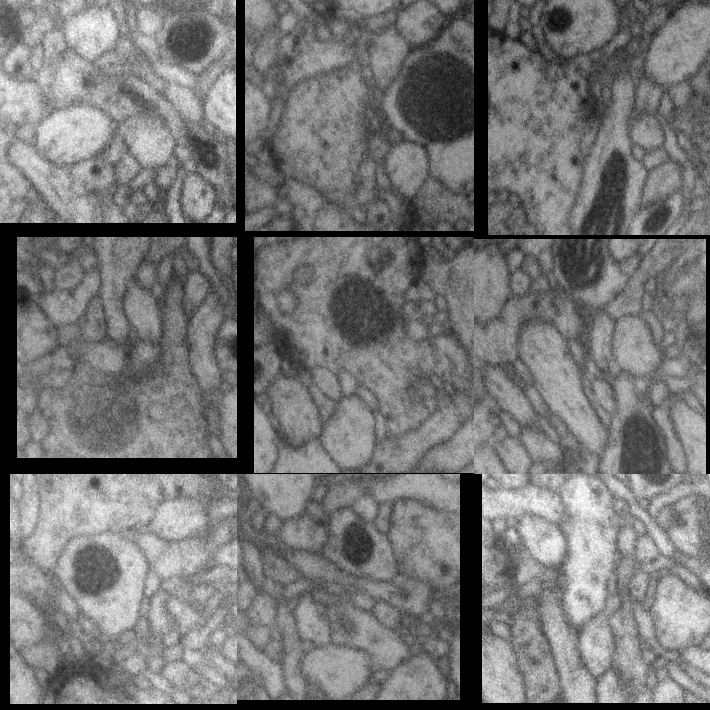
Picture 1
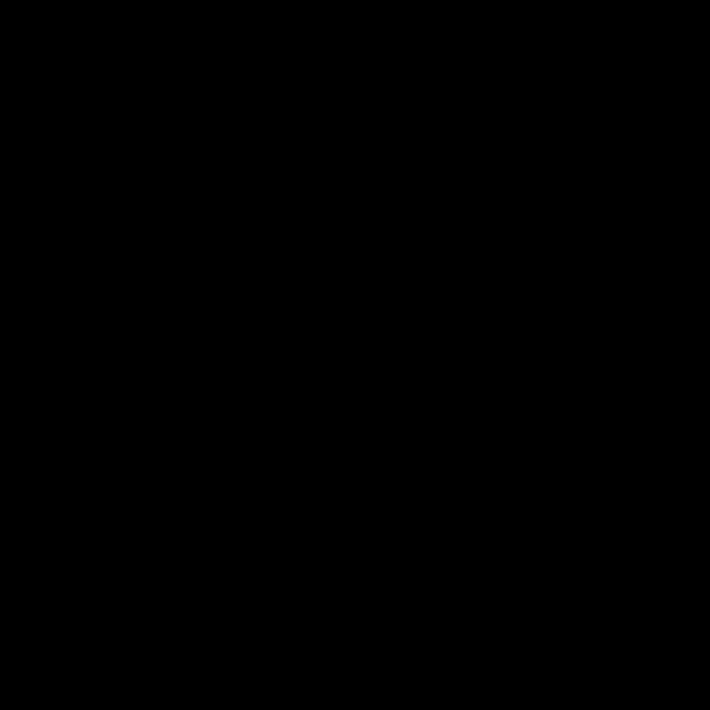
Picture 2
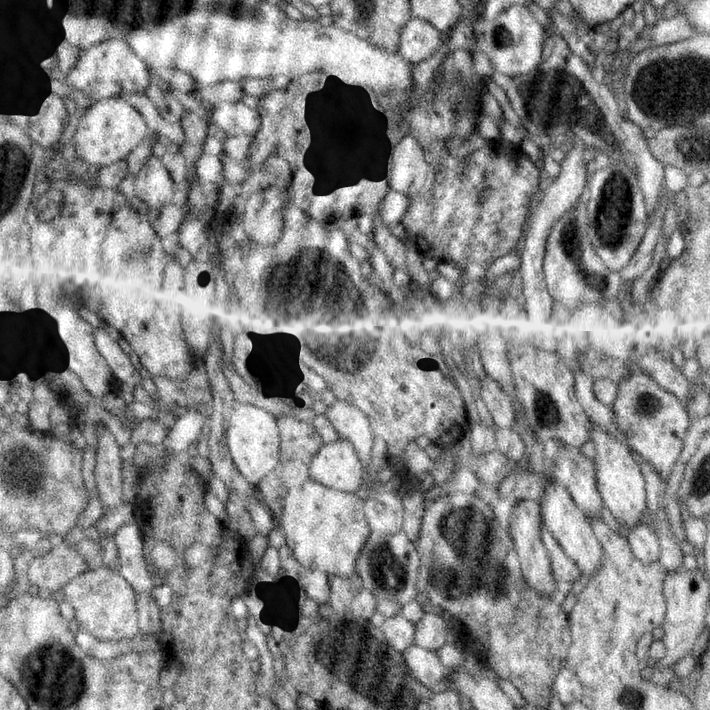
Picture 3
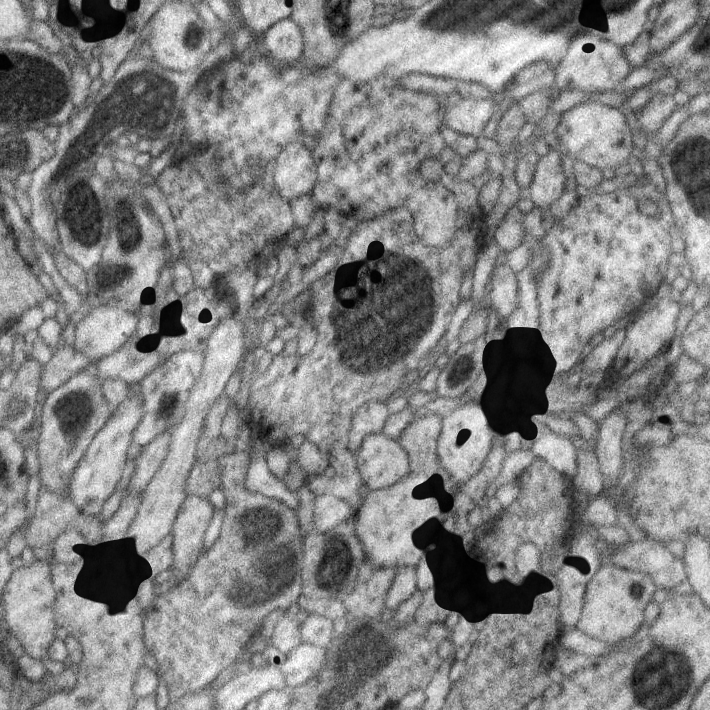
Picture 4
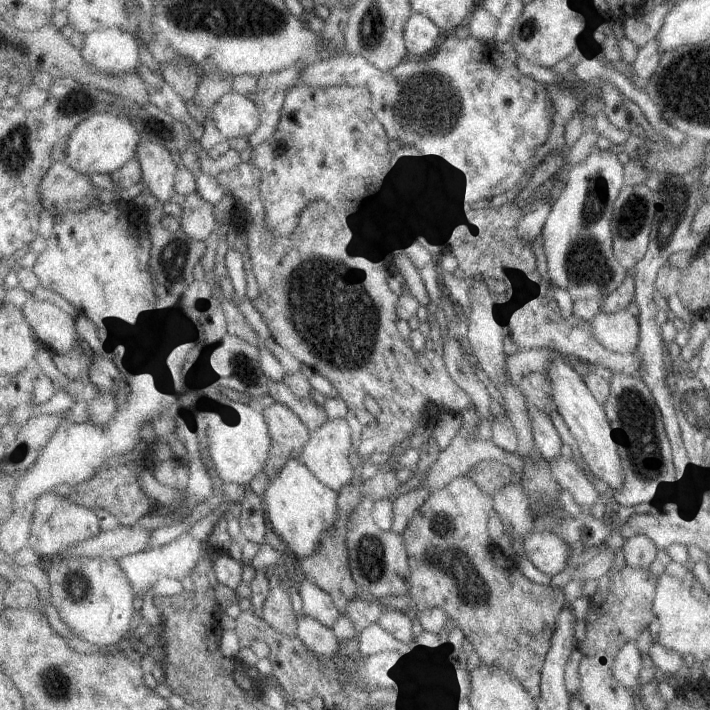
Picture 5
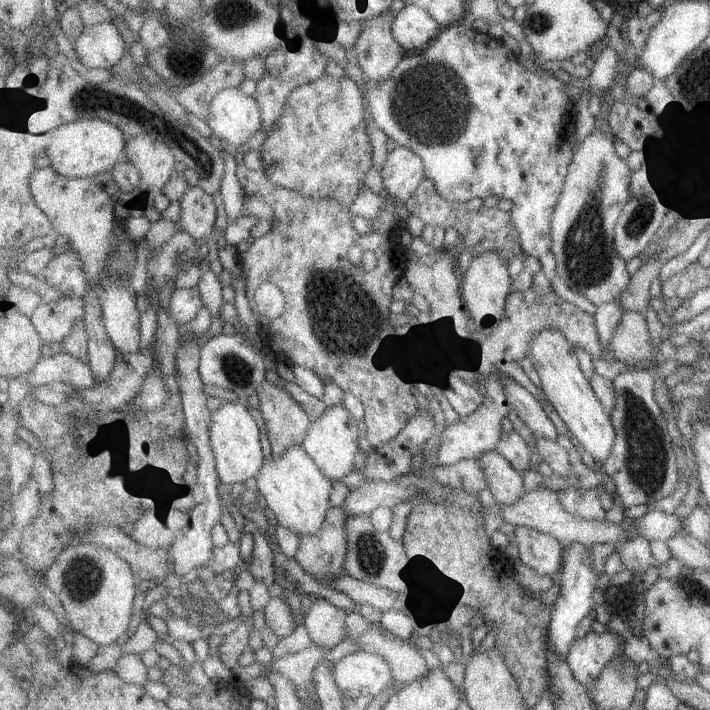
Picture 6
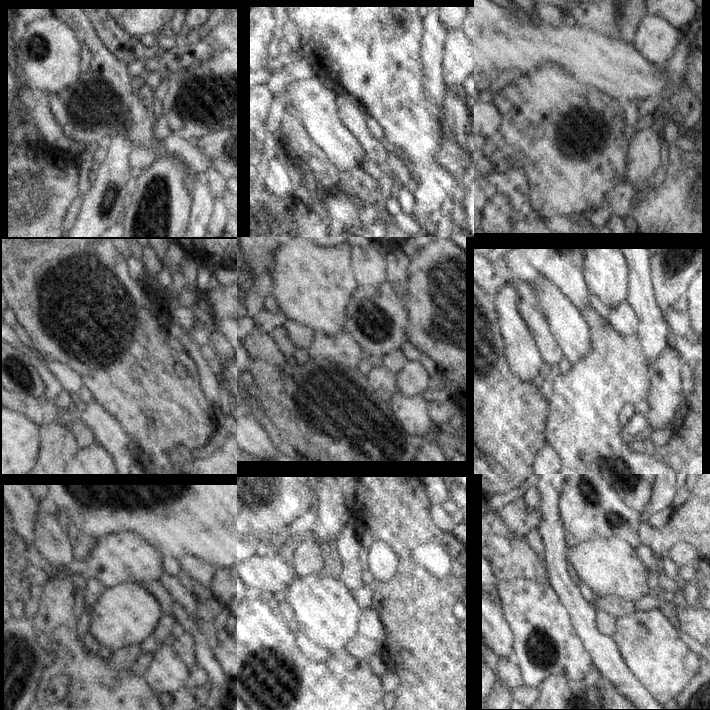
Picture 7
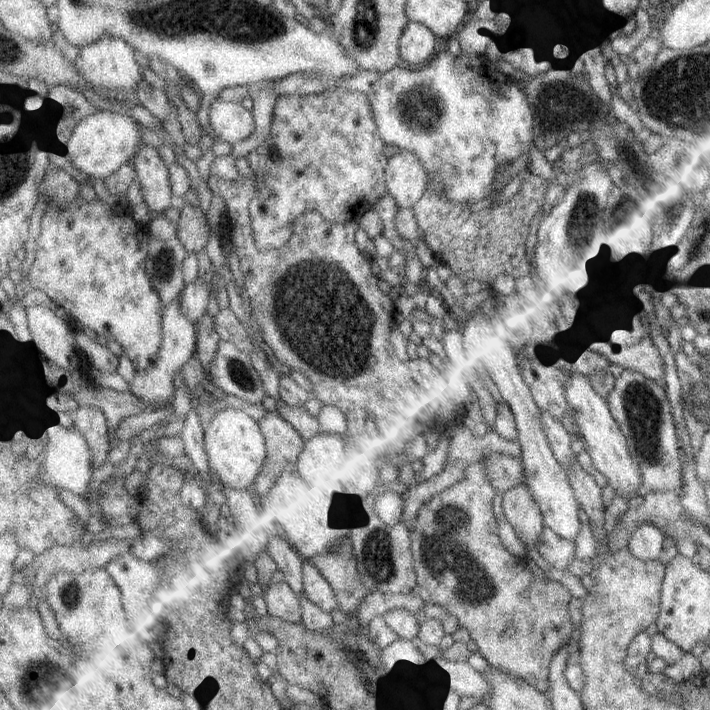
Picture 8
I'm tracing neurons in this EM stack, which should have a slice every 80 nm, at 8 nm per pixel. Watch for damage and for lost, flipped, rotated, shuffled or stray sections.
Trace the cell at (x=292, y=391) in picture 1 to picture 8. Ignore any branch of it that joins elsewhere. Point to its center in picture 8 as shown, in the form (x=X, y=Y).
(x=285, y=446)

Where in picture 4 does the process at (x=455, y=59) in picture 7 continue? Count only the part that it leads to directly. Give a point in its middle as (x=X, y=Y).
(x=502, y=297)

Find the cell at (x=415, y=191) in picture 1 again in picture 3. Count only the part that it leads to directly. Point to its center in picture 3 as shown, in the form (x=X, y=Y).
(x=410, y=169)

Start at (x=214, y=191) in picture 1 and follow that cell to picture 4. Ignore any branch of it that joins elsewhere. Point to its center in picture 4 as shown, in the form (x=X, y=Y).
(x=508, y=234)

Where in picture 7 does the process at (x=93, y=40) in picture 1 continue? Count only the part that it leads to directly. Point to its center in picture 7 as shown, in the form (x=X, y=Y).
(x=125, y=556)

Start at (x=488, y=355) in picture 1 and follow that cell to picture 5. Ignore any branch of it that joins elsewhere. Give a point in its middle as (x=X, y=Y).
(x=528, y=321)

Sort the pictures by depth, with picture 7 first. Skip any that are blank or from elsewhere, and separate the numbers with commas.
7, 3, 4, 8, 5, 6, 1

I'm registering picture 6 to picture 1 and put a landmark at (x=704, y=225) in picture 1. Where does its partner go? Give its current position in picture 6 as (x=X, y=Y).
(x=690, y=228)

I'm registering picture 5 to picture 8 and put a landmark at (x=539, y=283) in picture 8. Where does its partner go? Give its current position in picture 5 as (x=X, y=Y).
(x=542, y=274)

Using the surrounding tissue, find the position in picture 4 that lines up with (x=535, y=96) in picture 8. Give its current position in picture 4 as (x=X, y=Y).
(x=168, y=91)

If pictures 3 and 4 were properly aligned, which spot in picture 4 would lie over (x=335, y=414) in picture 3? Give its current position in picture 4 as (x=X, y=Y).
(x=382, y=413)

